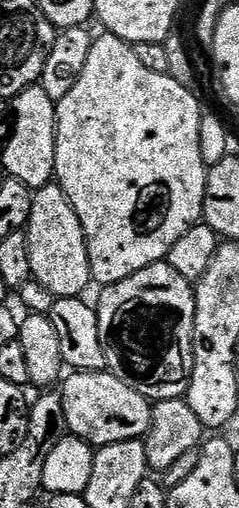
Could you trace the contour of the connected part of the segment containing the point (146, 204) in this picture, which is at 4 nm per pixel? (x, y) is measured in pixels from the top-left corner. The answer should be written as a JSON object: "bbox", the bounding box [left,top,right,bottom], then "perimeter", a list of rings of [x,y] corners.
{"bbox":[55,33,209,284],"perimeter":[[[100,33],[92,40],[90,57],[86,57],[86,69],[82,69],[82,77],[56,104],[56,173],[55,182],[66,193],[74,213],[78,213],[78,221],[84,230],[84,240],[88,246],[88,260],[92,270],[92,278],[102,284],[117,283],[138,269],[146,269],[150,265],[167,260],[170,249],[182,233],[201,222],[204,213],[204,198],[206,197],[206,177],[209,164],[202,161],[202,145],[198,145],[198,129],[202,108],[191,90],[178,85],[169,74],[153,73],[138,61],[138,53],[133,44],[122,41],[107,33]]]}

